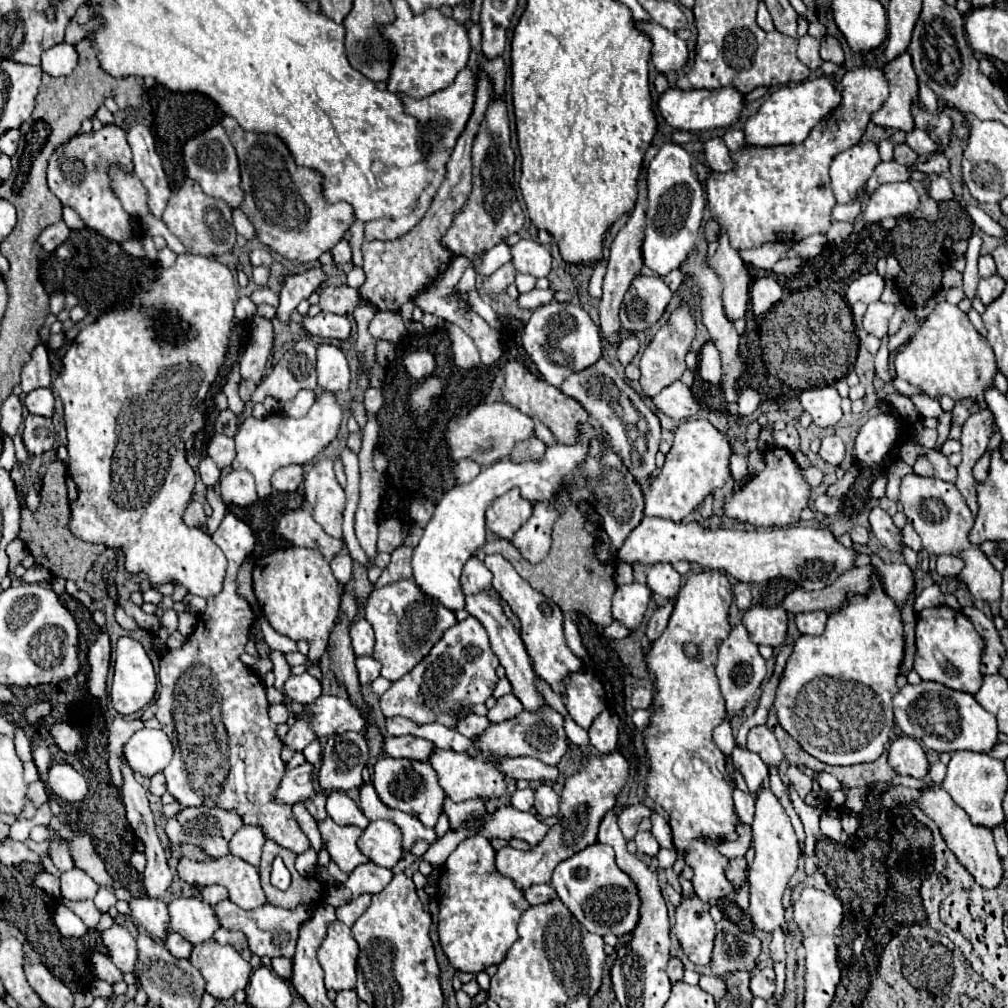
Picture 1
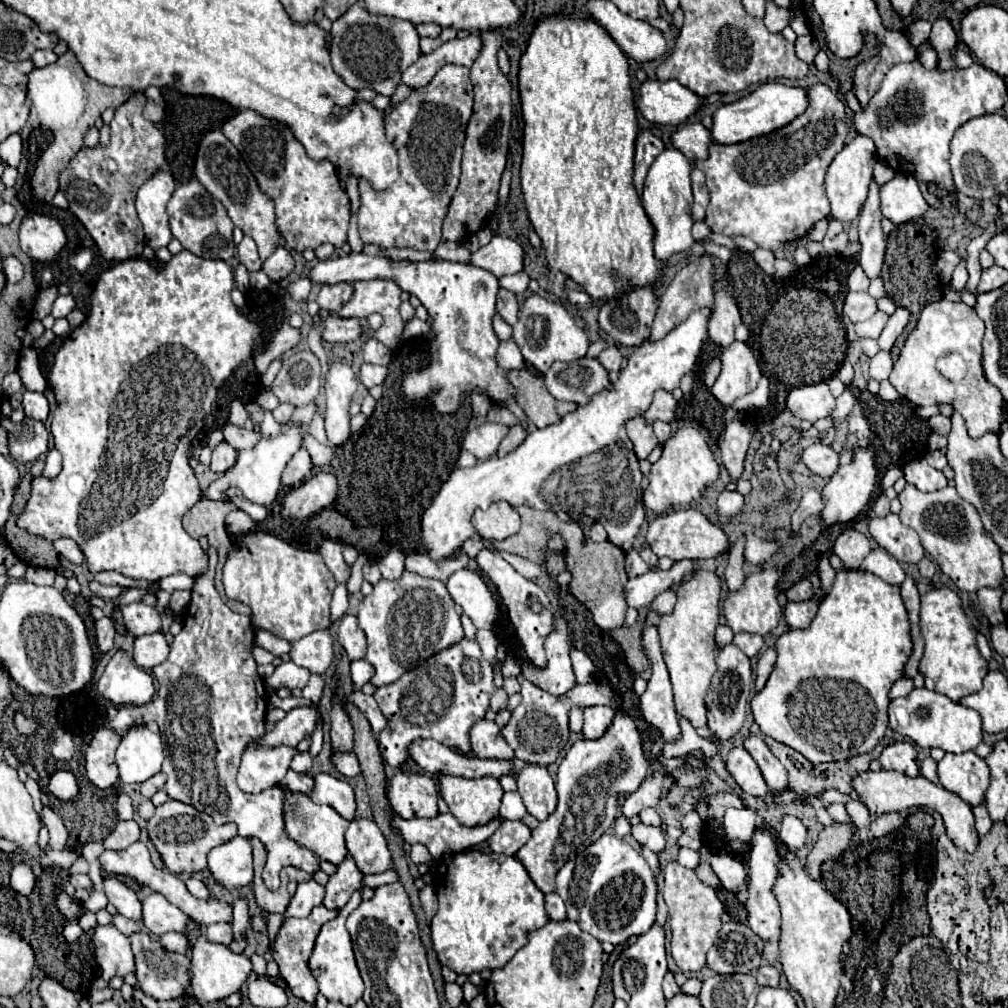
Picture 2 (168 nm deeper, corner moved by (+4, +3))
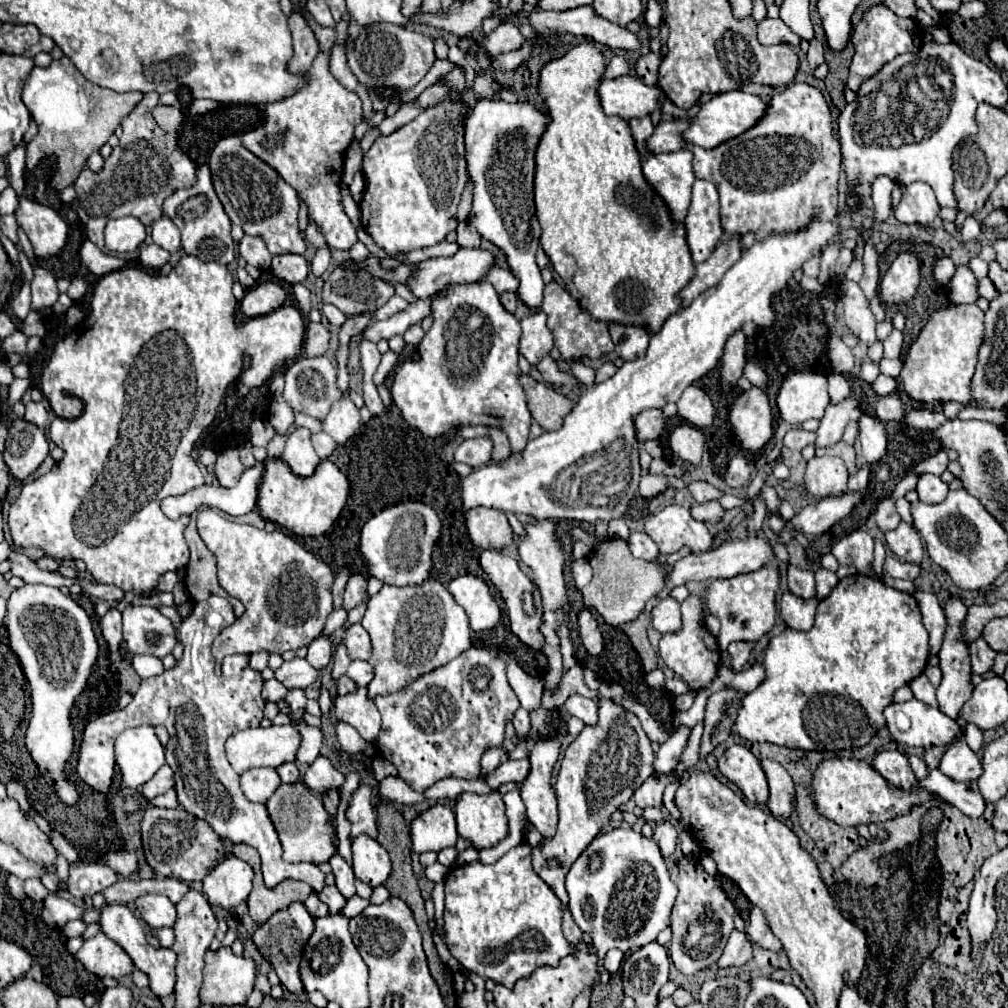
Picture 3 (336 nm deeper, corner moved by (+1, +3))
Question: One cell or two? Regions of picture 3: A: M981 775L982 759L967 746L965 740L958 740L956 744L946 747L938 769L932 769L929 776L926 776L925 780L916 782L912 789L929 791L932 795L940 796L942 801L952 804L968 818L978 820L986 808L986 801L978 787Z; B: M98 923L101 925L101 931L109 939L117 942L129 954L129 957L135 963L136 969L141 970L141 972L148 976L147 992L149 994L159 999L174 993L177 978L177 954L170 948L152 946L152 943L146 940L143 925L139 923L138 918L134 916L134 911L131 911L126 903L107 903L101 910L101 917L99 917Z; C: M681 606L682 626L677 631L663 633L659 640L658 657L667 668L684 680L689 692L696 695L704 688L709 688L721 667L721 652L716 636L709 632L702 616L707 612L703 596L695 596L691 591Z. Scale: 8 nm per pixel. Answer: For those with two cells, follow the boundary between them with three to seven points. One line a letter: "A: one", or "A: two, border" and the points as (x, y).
A: two, border (938, 769), (957, 781), (969, 779), (977, 781)
B: one
C: one

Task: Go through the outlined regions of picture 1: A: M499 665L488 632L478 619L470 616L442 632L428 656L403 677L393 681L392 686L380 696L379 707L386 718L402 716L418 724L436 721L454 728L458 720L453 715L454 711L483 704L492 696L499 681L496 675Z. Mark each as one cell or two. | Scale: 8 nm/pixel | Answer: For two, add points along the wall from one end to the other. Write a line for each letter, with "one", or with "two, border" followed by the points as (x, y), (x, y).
A: one

